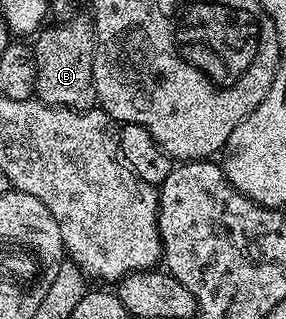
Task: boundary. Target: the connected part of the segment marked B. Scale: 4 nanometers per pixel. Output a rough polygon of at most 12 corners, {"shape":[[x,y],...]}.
{"shape":[[93,26],[36,34],[36,96],[84,111],[97,101]]}

